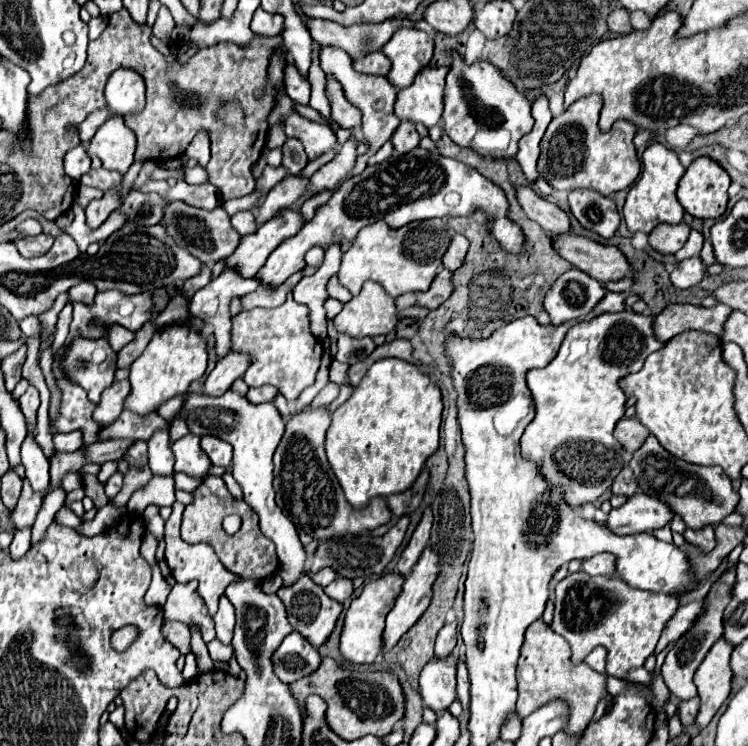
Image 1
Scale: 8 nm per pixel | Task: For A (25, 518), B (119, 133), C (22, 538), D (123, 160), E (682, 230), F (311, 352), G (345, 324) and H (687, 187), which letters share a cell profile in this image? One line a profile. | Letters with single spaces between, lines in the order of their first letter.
A
B D
C
E
F
G
H

